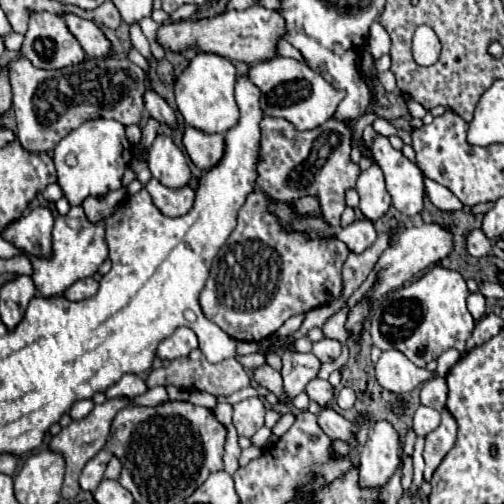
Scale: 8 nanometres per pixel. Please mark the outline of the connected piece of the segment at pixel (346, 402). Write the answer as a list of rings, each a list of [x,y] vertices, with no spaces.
[[[344,387],[336,399],[342,409],[350,409],[354,406],[356,395],[352,389]]]

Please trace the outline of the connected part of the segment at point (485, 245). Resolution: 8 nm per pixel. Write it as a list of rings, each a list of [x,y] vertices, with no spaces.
[[[472,230],[466,238],[466,250],[470,256],[486,256],[490,252],[490,240],[484,236],[482,230]]]

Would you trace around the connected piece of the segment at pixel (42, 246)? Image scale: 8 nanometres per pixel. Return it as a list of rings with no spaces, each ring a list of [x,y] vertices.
[[[38,206],[28,216],[12,222],[8,230],[2,232],[2,238],[32,256],[50,256],[52,226],[52,212],[46,206]]]

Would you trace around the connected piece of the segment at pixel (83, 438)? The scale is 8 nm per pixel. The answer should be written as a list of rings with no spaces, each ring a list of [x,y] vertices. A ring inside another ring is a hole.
[[[118,396],[118,398],[112,398],[112,400],[106,400],[104,404],[98,404],[94,406],[94,410],[82,418],[82,420],[74,420],[70,422],[66,428],[62,428],[50,442],[50,450],[54,452],[60,452],[66,460],[66,478],[64,478],[64,486],[62,486],[62,496],[64,498],[72,498],[80,492],[80,486],[78,486],[78,476],[82,472],[82,468],[86,466],[86,462],[90,458],[94,458],[104,446],[106,446],[106,440],[108,440],[108,434],[110,434],[110,426],[112,426],[112,420],[114,416],[122,410],[122,408],[128,408],[132,406],[132,400],[126,398],[126,396]]]

